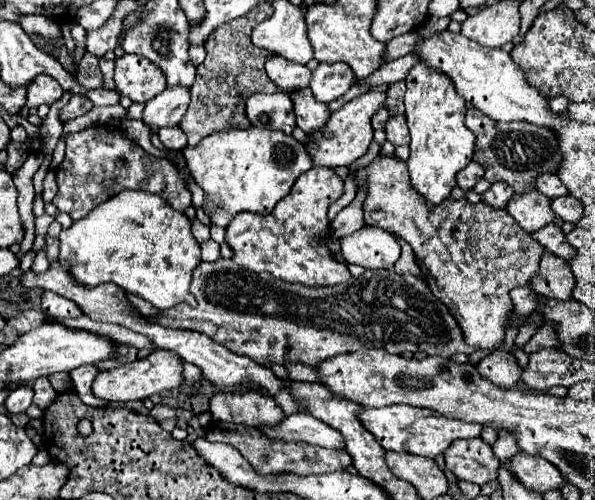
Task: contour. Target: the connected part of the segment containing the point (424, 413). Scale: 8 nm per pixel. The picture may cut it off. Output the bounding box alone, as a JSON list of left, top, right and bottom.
[357,404,481,458]

